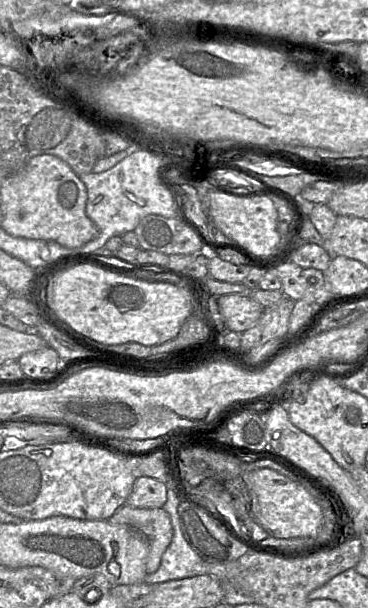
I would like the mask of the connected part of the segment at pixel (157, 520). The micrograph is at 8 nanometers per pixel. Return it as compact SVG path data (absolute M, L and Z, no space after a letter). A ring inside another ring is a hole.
M123 504L108 519L112 524L126 525L143 534L150 545L147 557L147 574L155 572L161 557L173 538L170 515L163 507L141 508Z

